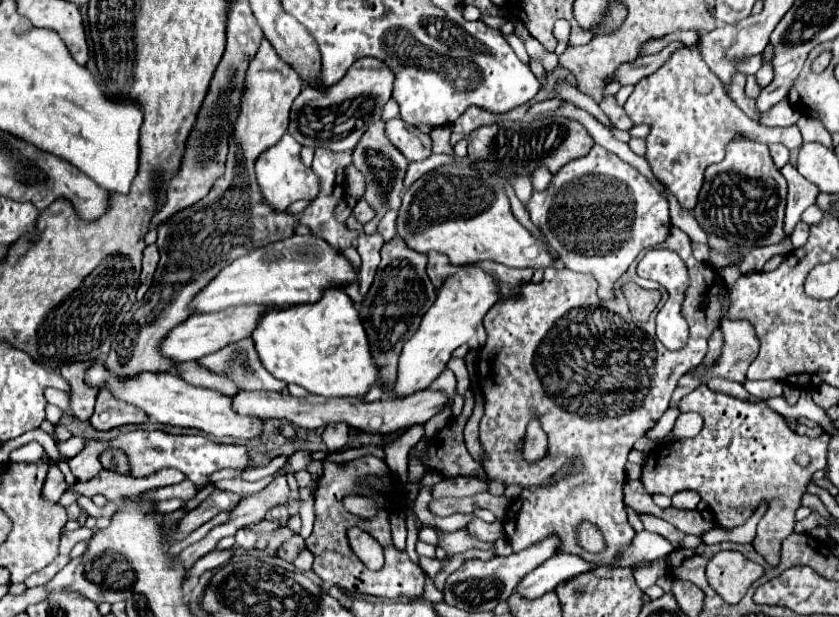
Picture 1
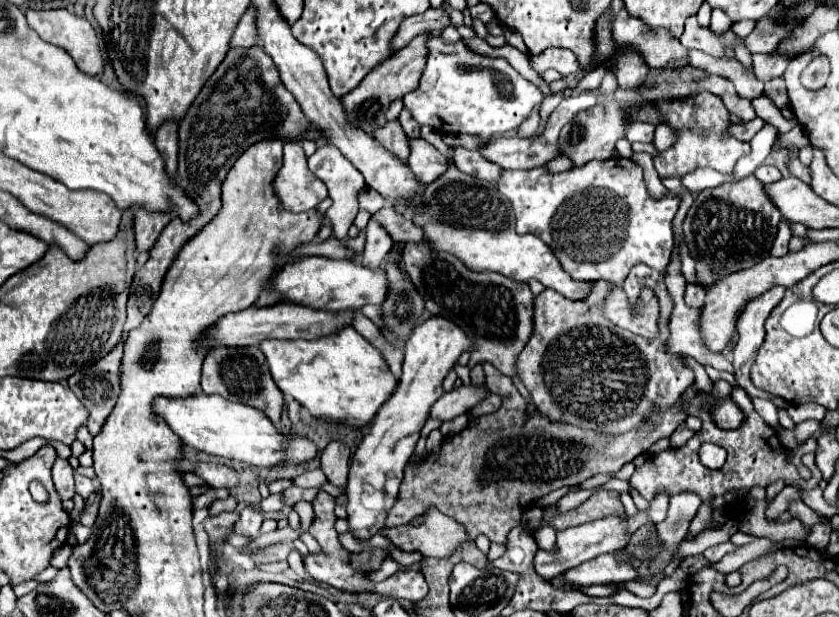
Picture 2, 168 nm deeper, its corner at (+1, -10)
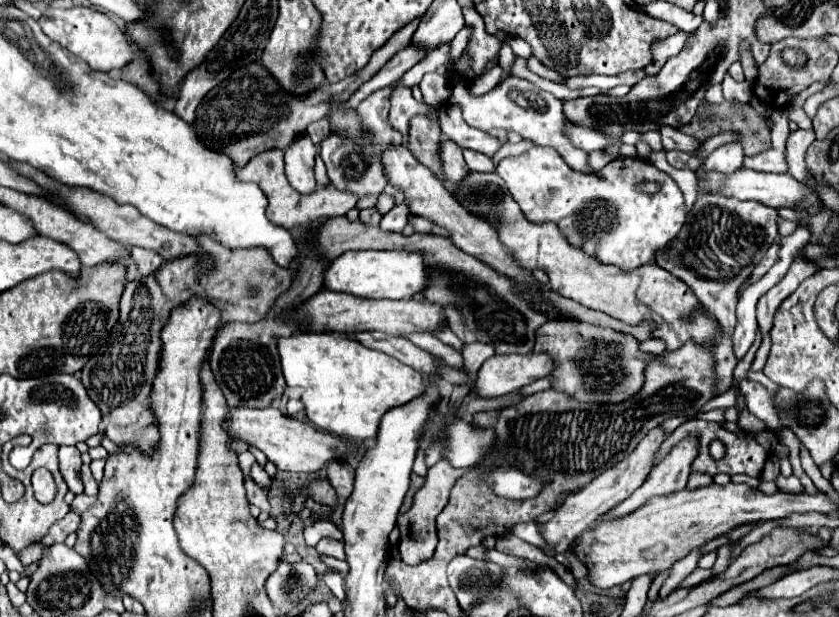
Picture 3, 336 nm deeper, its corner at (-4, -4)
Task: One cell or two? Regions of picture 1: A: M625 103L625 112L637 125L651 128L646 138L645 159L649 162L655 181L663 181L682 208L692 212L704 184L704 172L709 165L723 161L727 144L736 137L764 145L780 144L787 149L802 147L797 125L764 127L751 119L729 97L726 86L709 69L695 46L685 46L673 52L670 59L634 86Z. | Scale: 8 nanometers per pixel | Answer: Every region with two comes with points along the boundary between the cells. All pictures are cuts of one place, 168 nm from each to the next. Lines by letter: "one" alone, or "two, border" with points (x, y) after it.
A: one

